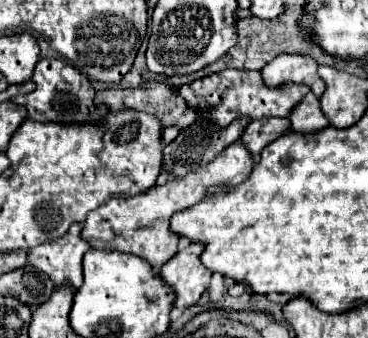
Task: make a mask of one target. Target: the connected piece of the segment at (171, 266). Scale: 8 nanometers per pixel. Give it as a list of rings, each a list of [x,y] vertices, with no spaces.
[[[189,243],[175,253],[159,271],[159,275],[175,289],[175,307],[195,305],[211,281],[211,271],[205,269],[199,255],[205,251],[203,243]]]

